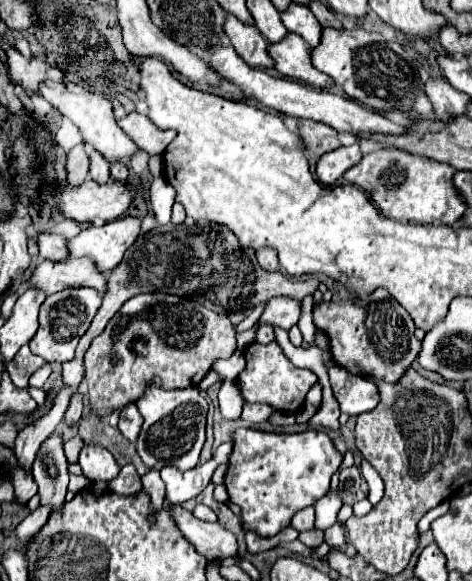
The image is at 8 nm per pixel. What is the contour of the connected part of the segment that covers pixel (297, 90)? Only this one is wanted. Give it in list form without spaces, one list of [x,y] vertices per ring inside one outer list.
[[[218,46],[210,50],[210,64],[212,68],[224,76],[226,80],[230,80],[232,84],[236,84],[244,94],[258,98],[264,106],[274,108],[276,112],[284,112],[288,116],[296,116],[296,118],[310,118],[322,124],[332,126],[338,132],[346,132],[352,136],[360,136],[360,134],[396,134],[402,136],[408,130],[400,124],[390,122],[386,116],[350,100],[350,98],[342,98],[336,94],[330,94],[326,90],[316,90],[316,88],[308,88],[300,82],[288,80],[288,78],[274,78],[272,74],[260,70],[260,68],[250,68],[236,52],[232,46]]]

